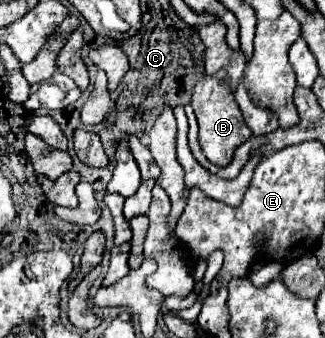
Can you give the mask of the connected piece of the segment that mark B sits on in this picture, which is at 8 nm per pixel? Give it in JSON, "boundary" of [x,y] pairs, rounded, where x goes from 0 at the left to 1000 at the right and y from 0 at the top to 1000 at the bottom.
{"boundary":[[[671,207],[652,225],[628,225],[603,249],[585,308],[609,349],[609,373],[615,373],[609,414],[615,414],[615,438],[628,450],[628,462],[665,491],[708,485],[720,444],[775,402],[769,379],[751,367],[751,343],[720,296],[720,272],[708,260],[708,225],[689,207]]]}

